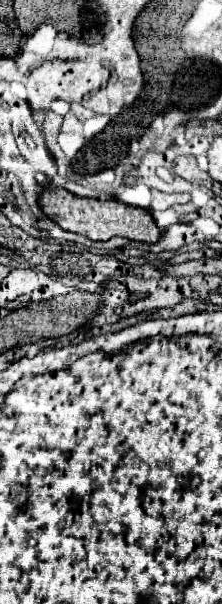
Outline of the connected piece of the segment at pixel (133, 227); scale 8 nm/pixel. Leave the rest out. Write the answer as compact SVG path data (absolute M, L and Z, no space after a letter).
M50 185L48 189L44 189L40 197L40 207L62 229L84 235L88 239L96 239L96 241L106 241L118 235L118 237L126 237L138 243L158 243L162 235L162 231L156 227L152 215L146 209L124 205L116 199L84 199L84 197L72 195L70 191L62 187Z

